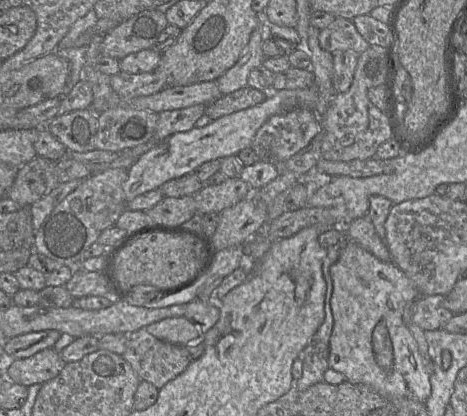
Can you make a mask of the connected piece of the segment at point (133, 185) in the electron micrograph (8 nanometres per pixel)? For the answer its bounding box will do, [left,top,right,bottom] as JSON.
[123,84,319,207]

